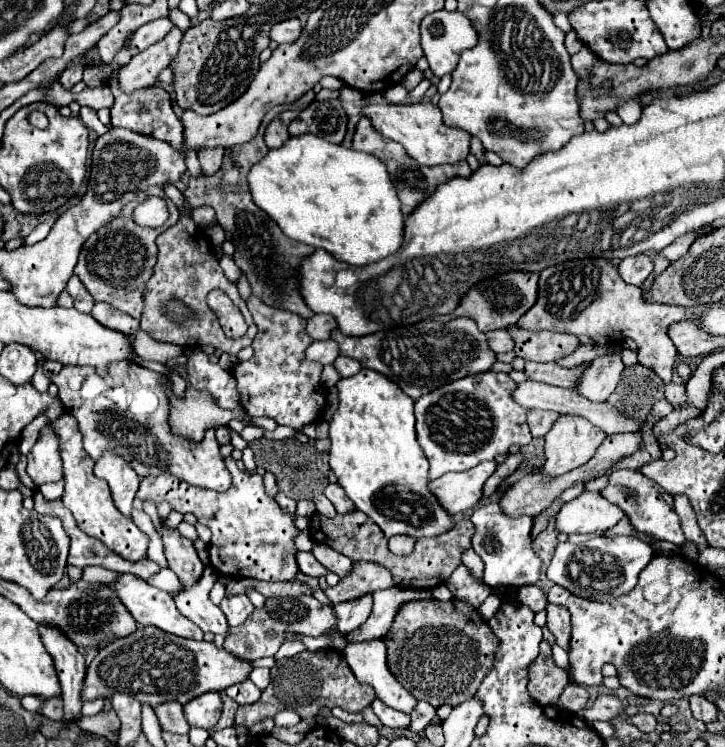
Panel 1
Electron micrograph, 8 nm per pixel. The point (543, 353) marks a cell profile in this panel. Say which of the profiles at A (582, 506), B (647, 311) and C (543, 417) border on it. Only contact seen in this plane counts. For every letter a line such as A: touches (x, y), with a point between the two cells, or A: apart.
A: apart
B: touches (550, 331)
C: apart

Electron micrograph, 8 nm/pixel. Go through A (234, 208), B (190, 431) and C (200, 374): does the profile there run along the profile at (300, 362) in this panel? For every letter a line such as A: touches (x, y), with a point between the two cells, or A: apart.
A: touches (277, 307)
B: touches (245, 410)
C: touches (236, 387)

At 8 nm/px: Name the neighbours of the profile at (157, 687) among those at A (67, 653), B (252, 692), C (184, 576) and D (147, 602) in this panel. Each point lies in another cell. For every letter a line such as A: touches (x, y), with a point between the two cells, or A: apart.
A: touches (83, 683)
B: touches (236, 682)
C: apart
D: touches (169, 632)

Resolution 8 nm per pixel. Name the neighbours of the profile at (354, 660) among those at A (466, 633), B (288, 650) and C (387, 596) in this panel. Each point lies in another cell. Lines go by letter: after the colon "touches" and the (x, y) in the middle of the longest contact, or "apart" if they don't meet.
A: touches (394, 675)
B: apart
C: touches (365, 641)

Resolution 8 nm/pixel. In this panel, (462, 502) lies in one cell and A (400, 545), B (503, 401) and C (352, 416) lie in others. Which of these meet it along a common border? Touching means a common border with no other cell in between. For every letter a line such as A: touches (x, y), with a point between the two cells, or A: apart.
A: apart
B: touches (461, 471)
C: touches (439, 502)

